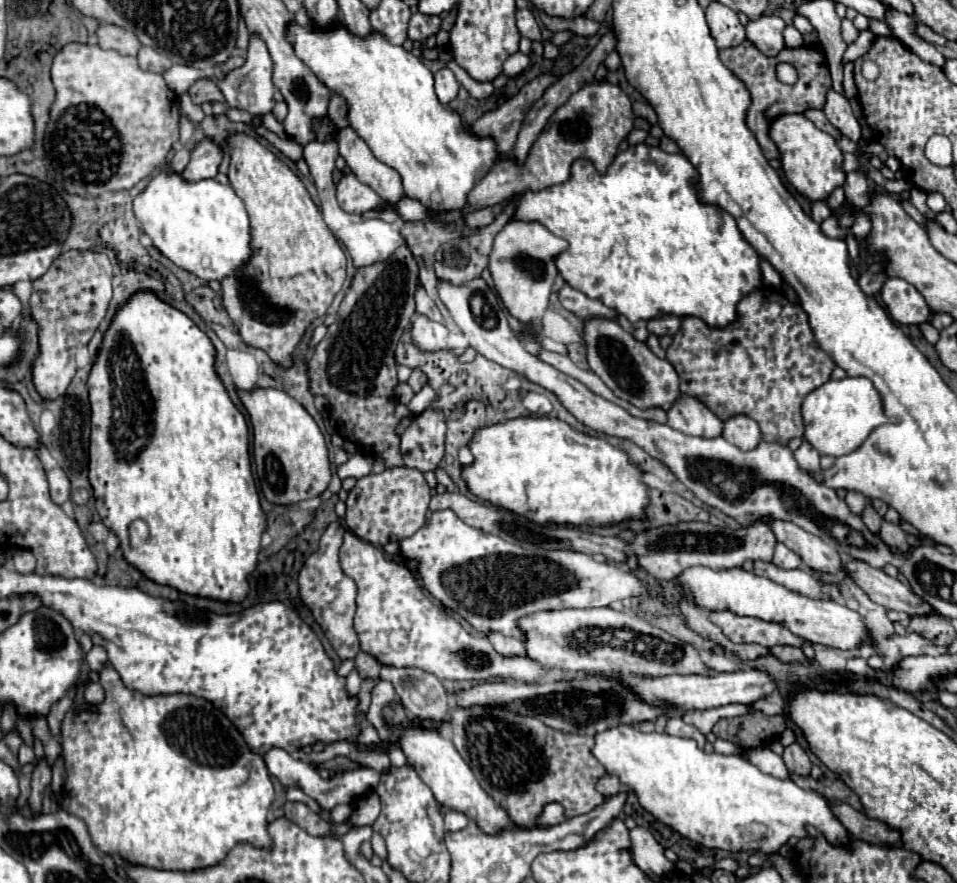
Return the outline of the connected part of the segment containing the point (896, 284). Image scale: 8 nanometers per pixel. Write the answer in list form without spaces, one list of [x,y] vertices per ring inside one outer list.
[[[889,277],[881,289],[881,299],[889,309],[889,315],[903,325],[925,323],[931,319],[931,309],[925,297],[905,279]]]

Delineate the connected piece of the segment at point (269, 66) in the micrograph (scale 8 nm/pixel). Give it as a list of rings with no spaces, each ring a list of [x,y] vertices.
[[[251,33],[245,63],[243,63],[239,69],[231,71],[225,79],[217,81],[217,85],[219,85],[219,89],[223,91],[225,101],[229,103],[229,107],[245,109],[245,111],[249,111],[251,115],[261,117],[261,115],[265,115],[265,113],[271,113],[273,107],[275,107],[275,99],[273,99],[275,85],[273,85],[273,81],[271,81],[271,73],[273,73],[273,61],[271,61],[271,55],[269,55],[269,51],[267,51],[267,45],[259,39],[259,35]]]

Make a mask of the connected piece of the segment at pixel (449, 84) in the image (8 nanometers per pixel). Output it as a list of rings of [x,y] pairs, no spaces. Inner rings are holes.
[[[443,67],[435,73],[435,91],[441,103],[449,103],[457,97],[459,91],[459,81],[455,79],[455,75],[451,73],[451,69]]]

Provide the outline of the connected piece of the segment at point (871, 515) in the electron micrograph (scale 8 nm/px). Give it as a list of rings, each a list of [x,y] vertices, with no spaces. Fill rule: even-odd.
[[[867,505],[867,509],[865,509],[865,515],[863,515],[863,523],[865,523],[865,527],[867,527],[871,533],[879,535],[879,529],[881,529],[883,517],[879,517],[879,515],[875,513],[875,509],[873,509],[871,505]]]

